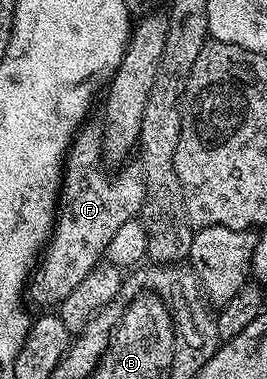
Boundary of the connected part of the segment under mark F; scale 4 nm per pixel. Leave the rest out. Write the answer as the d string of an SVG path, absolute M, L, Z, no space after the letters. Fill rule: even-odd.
M92 123L86 124L84 127L77 130L77 136L74 137L73 143L72 143L72 145L70 145L68 154L65 158L65 164L63 166L63 176L61 178L61 187L59 190L59 208L55 214L55 220L53 223L53 232L50 233L49 240L46 241L46 243L45 243L45 248L44 248L44 250L43 250L43 252L39 258L39 264L36 266L35 272L32 274L32 277L31 277L31 293L34 293L34 295L37 296L37 301L39 304L49 305L49 306L45 306L45 307L60 306L61 301L63 299L67 299L67 295L71 295L71 291L75 291L75 287L79 287L79 283L83 283L83 279L87 279L87 275L90 273L90 271L92 271L92 269L94 269L94 267L97 266L97 264L99 264L99 262L102 260L102 257L106 254L106 251L109 248L109 243L111 241L111 238L112 238L112 236L115 235L115 231L119 231L119 227L123 227L123 223L127 223L128 221L134 220L134 218L136 218L138 216L138 214L140 214L141 204L142 204L142 202L145 201L145 184L143 183L143 179L141 178L141 170L140 170L140 168L138 168L138 166L136 164L133 164L133 165L126 164L124 167L121 167L121 168L126 167L126 169L119 170L118 173L115 174L114 177L112 177L111 174L105 173L104 167L101 166L101 161L103 162L103 154L101 151L101 131L100 131L100 128L98 128L98 126L96 124L94 124L94 125L92 125Z

